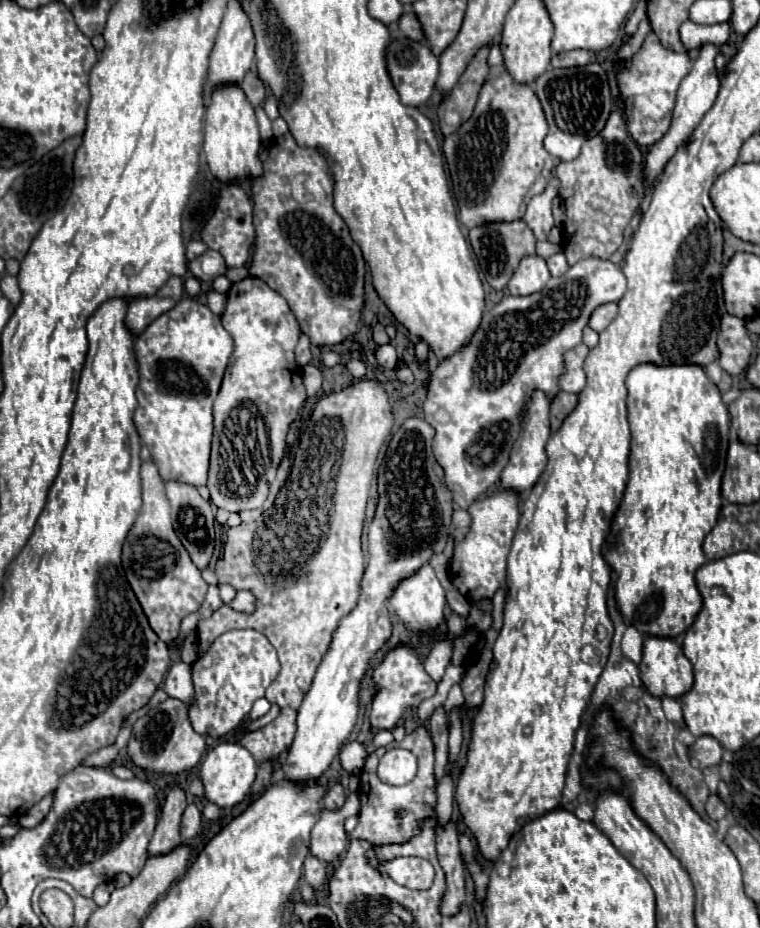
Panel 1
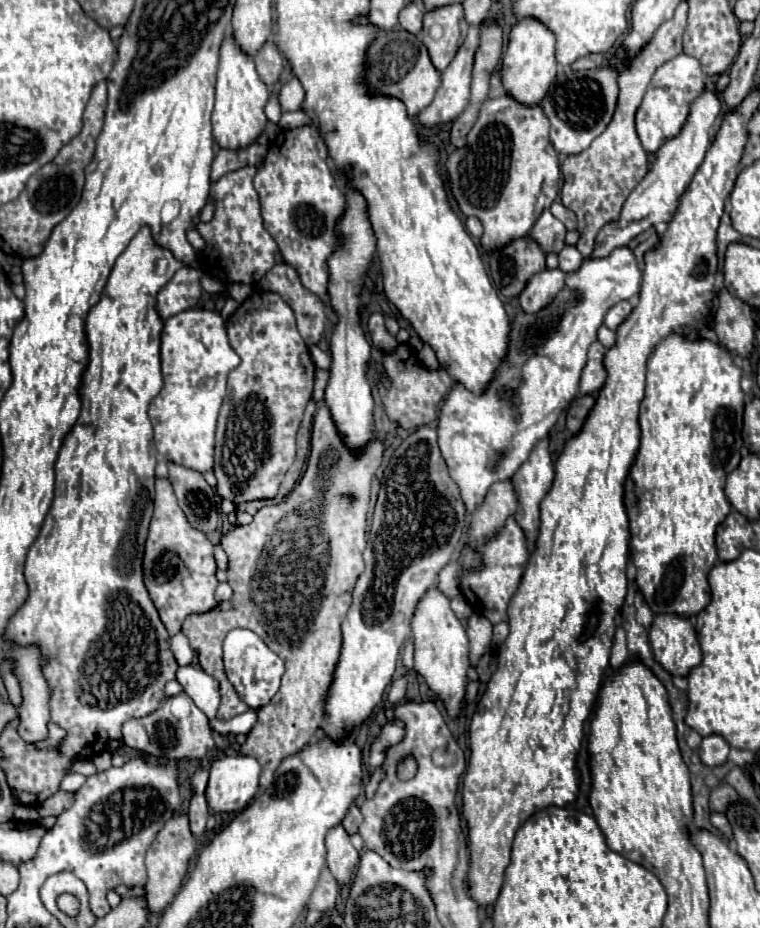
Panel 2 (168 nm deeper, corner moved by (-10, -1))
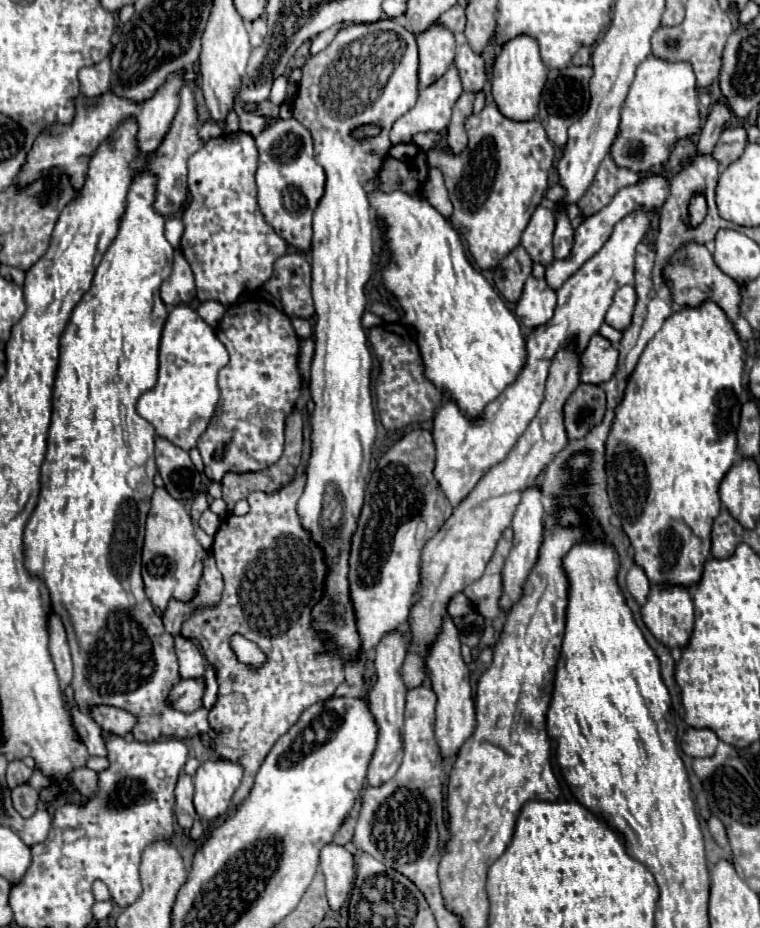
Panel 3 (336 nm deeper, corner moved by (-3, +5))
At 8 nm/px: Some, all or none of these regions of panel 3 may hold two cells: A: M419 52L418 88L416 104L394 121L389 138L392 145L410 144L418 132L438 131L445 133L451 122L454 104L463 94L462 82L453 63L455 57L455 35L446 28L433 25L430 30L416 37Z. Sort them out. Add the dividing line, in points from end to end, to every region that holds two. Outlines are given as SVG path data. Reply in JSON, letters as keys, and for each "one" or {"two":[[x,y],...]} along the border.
{"A":{"two":[[453,63],[439,78],[419,89]]}}

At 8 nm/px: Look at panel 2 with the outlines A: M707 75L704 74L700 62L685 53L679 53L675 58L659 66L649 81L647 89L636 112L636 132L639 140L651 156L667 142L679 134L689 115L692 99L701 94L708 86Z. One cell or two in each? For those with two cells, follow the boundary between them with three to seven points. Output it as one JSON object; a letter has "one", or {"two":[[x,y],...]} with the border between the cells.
{"A":"one"}

